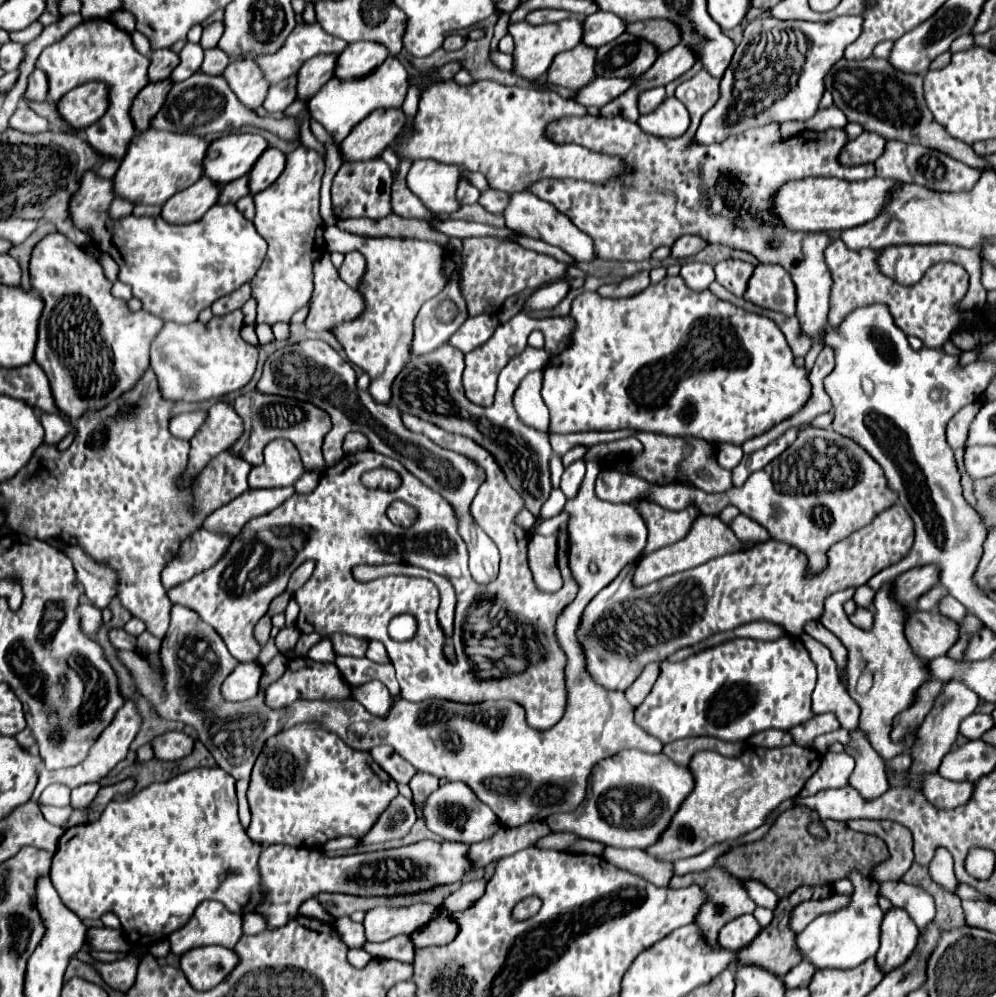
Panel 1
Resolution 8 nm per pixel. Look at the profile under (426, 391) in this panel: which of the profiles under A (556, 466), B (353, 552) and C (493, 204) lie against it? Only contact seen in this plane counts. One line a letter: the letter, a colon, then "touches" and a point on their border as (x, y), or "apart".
A: touches (549, 472)
B: touches (476, 443)
C: apart

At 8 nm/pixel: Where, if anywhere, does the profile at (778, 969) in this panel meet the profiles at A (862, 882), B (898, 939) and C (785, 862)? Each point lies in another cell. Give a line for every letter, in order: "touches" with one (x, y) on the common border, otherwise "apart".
A: touches (796, 947)
B: apart
C: touches (803, 885)

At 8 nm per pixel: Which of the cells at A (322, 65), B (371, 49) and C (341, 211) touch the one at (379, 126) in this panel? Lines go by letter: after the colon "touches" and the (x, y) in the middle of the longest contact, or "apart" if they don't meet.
A: apart
B: apart
C: touches (362, 160)

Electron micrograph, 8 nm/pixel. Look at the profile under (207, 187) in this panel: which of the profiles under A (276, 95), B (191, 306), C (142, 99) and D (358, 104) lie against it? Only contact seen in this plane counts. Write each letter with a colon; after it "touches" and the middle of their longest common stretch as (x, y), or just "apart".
A: apart
B: touches (186, 223)
C: apart
D: apart

